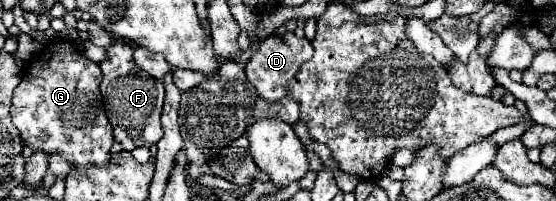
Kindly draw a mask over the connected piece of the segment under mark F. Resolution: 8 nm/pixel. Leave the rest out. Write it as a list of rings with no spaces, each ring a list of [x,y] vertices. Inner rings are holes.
[[[113,43],[107,49],[107,59],[99,65],[103,71],[101,81],[101,97],[105,105],[105,113],[109,117],[109,123],[113,125],[113,137],[123,145],[125,151],[133,151],[135,147],[151,147],[161,137],[161,109],[163,109],[163,97],[165,89],[159,79],[149,77],[141,67],[133,61],[133,45],[129,43]]]

